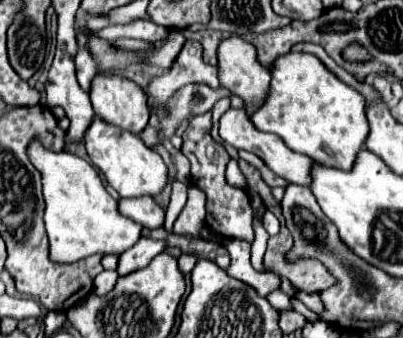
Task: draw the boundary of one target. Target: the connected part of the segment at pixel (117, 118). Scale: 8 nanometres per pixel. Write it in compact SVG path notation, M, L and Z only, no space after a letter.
M97 74L91 84L91 104L103 122L141 134L149 122L145 92L131 80L111 74Z

